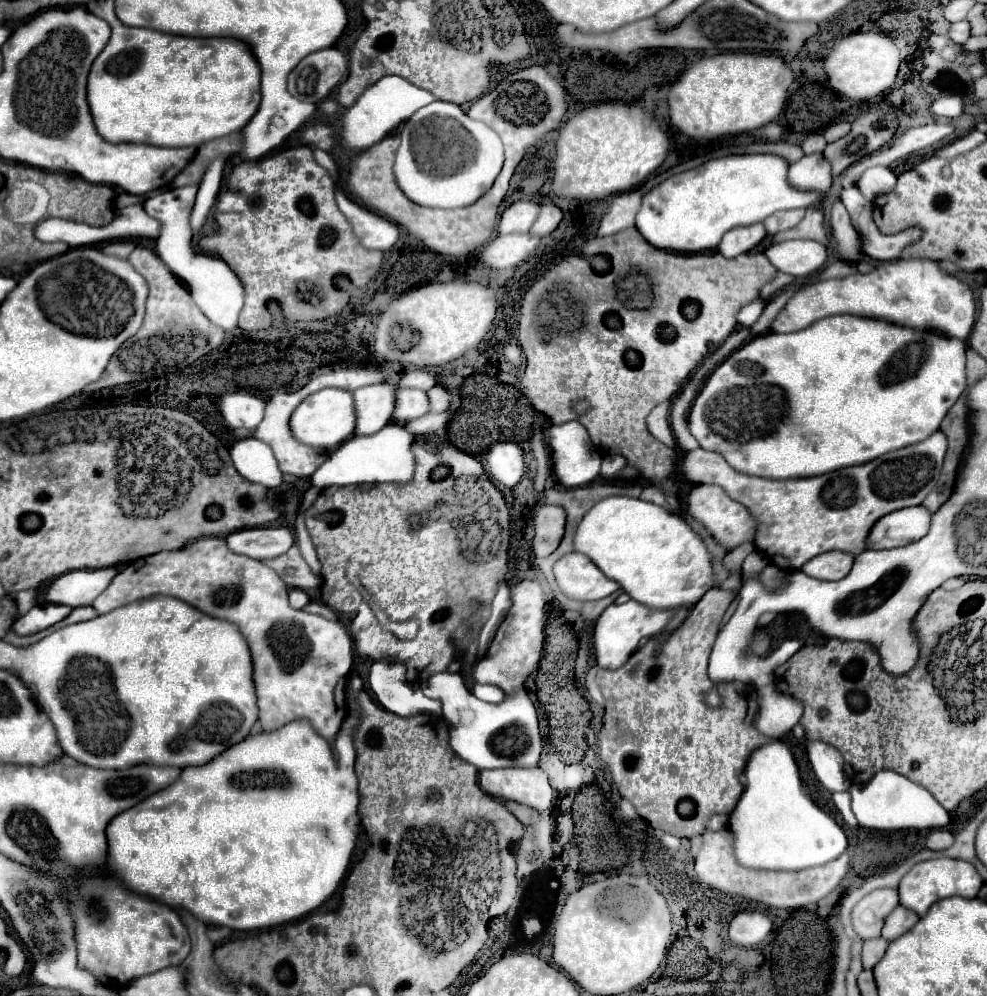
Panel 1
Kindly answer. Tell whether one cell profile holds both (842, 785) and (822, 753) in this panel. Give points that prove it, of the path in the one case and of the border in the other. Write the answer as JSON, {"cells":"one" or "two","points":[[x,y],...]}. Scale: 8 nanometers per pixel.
{"cells":"one","points":[[825,772]]}

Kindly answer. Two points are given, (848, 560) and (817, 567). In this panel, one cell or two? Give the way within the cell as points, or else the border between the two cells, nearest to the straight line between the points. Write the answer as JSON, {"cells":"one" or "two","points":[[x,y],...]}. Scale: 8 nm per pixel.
{"cells":"one","points":[[837,565],[824,560]]}

